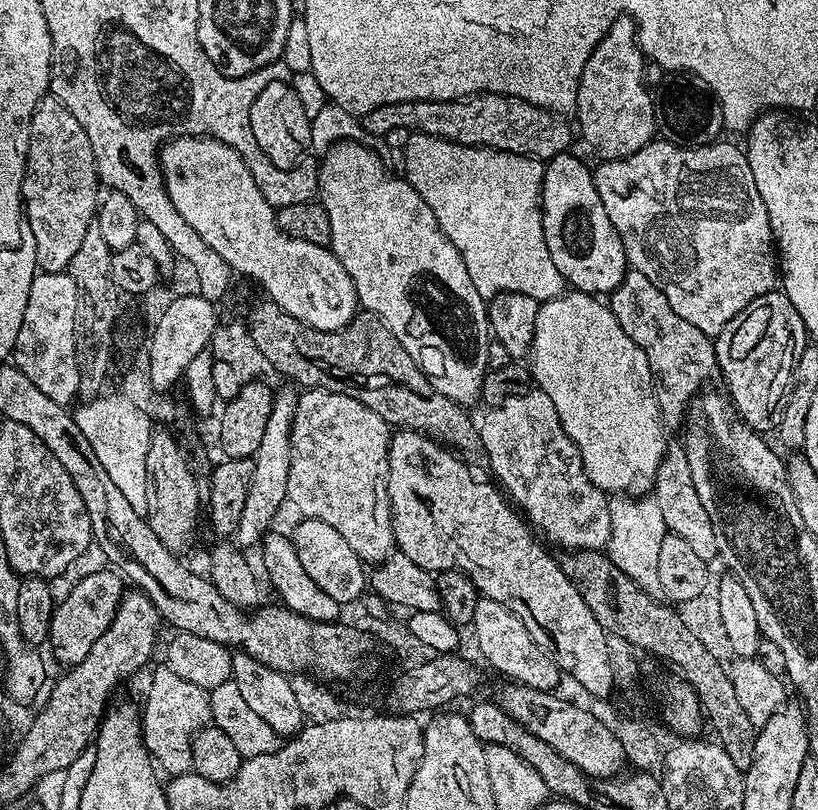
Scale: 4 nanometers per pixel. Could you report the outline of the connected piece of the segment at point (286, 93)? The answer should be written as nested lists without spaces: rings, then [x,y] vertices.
[[[287,79],[270,82],[266,90],[254,98],[254,106],[250,106],[250,130],[260,151],[279,168],[293,168],[310,148],[310,108],[288,83]]]

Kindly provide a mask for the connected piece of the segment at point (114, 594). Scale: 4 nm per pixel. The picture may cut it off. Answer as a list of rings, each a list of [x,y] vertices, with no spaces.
[[[104,568],[101,572],[92,572],[89,576],[84,576],[68,593],[64,596],[64,601],[60,600],[53,610],[52,621],[50,622],[50,647],[56,655],[56,660],[63,666],[80,664],[86,654],[106,634],[106,630],[116,617],[117,610],[120,609],[120,601],[126,595],[126,589],[120,585],[122,576],[119,571]]]

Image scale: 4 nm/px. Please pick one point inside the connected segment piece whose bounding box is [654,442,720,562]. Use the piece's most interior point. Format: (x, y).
(686, 518)

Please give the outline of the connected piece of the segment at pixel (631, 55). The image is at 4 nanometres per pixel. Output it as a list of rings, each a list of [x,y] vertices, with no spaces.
[[[625,14],[618,17],[594,46],[578,86],[574,116],[580,119],[578,132],[604,158],[626,158],[642,146],[651,144],[656,131],[656,115],[652,105],[650,84],[644,81],[646,57],[640,49],[636,23]]]

